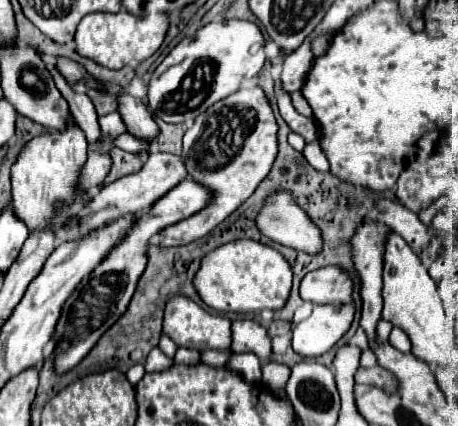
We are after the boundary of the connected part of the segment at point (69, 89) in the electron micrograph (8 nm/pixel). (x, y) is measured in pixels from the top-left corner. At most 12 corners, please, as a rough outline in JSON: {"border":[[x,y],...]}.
{"border":[[46,69],[68,101],[76,125],[88,143],[100,141],[100,123],[94,103],[76,91],[56,69]]}

